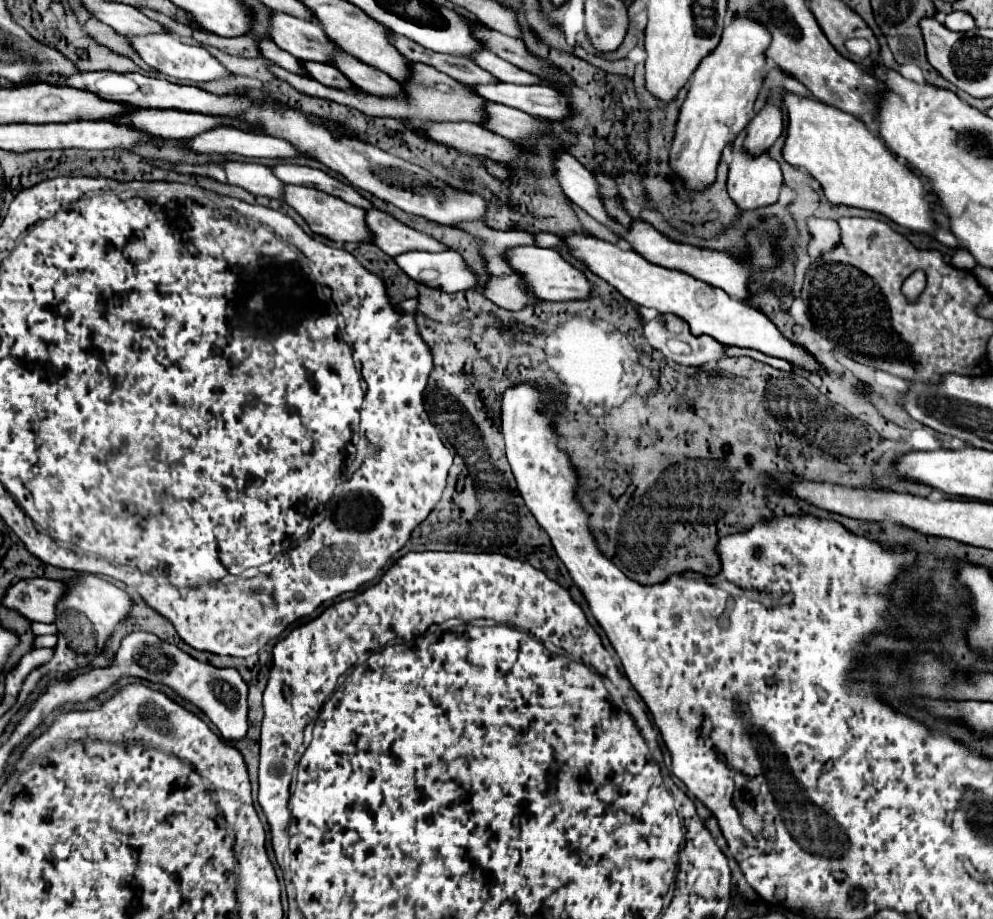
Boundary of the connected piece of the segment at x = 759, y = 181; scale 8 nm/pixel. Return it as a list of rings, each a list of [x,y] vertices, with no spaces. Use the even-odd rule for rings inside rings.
[[[741,146],[733,148],[733,162],[729,168],[729,180],[727,180],[727,194],[741,210],[757,210],[771,206],[779,200],[779,190],[783,184],[781,168],[779,164],[769,158],[769,154],[763,156],[749,156]]]

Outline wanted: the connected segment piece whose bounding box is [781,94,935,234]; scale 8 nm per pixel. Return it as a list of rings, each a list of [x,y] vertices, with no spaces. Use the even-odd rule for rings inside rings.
[[[783,94],[781,100],[789,118],[781,154],[791,166],[807,170],[821,184],[825,198],[831,204],[873,210],[909,230],[925,234],[933,232],[935,220],[925,198],[927,190],[923,182],[903,162],[899,162],[887,150],[883,140],[873,136],[859,118],[839,112],[829,104],[821,104],[809,94]]]

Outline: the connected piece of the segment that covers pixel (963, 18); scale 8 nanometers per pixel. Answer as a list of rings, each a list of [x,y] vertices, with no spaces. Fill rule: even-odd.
[[[951,12],[951,14],[947,14],[943,26],[953,32],[967,32],[967,30],[975,28],[975,22],[965,12]]]

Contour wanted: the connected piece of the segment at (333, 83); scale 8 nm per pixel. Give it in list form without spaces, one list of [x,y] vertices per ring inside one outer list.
[[[301,62],[305,72],[325,84],[325,86],[331,86],[331,88],[351,88],[353,84],[347,84],[347,80],[343,80],[343,76],[339,76],[339,72],[335,72],[335,68],[331,68],[329,64],[319,64],[319,62]]]

